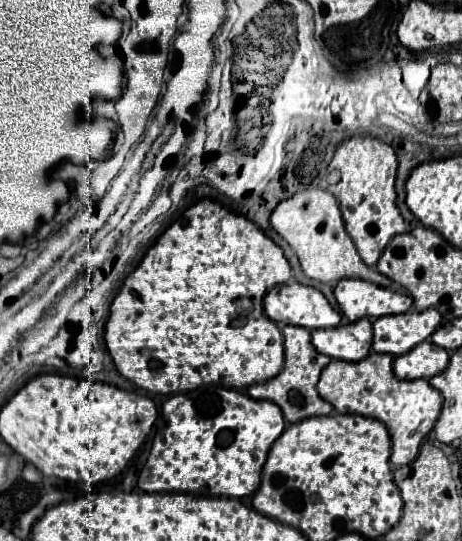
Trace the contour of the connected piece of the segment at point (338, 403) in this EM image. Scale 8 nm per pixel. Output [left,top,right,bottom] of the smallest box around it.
[317,352,443,466]

